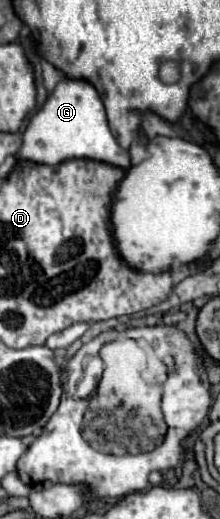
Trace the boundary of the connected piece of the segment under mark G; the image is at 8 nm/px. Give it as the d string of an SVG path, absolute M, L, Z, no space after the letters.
M62 79L46 99L44 107L30 119L16 157L42 165L58 165L66 159L98 159L124 171L130 169L130 155L112 137L98 91L86 81L72 79Z

